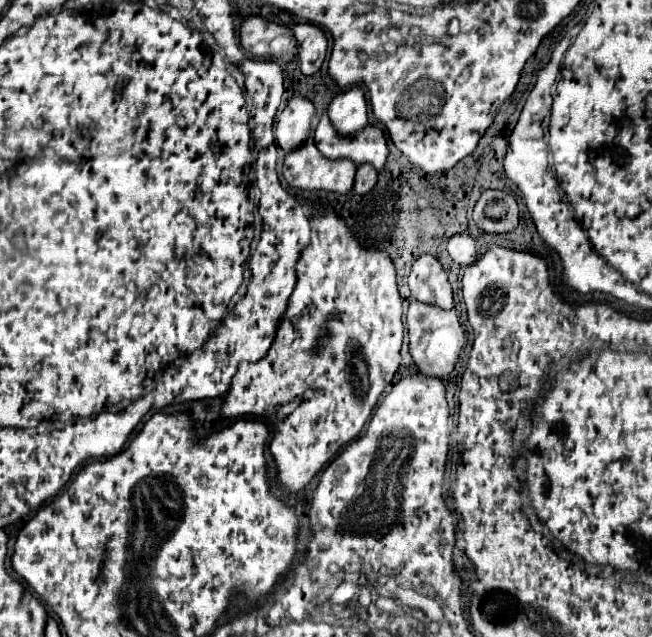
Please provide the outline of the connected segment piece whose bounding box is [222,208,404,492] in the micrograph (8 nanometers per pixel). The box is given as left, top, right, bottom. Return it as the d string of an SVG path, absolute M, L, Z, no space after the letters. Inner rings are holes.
M324 210L324 212L314 212L312 214L312 242L310 246L302 252L298 264L296 264L296 274L298 274L298 284L290 296L290 304L288 304L288 310L286 310L286 316L282 320L282 324L278 326L278 332L276 332L276 340L270 348L270 352L266 354L266 358L254 362L254 364L240 364L238 368L238 374L234 376L232 380L232 388L226 396L226 402L222 406L222 416L230 418L230 416L270 416L276 414L278 420L284 420L284 426L276 426L276 432L274 432L274 442L270 442L270 452L274 456L274 462L278 466L278 480L282 484L282 488L286 492L298 492L302 490L310 480L312 476L326 464L332 460L332 456L342 448L346 446L348 442L352 442L360 430L364 428L366 420L370 418L380 394L384 392L384 388L390 384L394 372L398 370L398 364L400 364L400 346L402 346L402 298L398 294L398 288L396 288L396 270L394 270L394 264L392 260L386 256L386 252L376 252L376 250L364 250L358 246L358 242L350 236L346 224L336 218L334 210Z

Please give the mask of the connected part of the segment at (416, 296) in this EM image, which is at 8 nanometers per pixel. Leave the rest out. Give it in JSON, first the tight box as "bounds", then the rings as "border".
{"bounds":[408,254,454,310],"border":[[[422,254],[412,264],[408,286],[410,286],[410,298],[416,302],[438,306],[442,310],[454,308],[448,276],[440,266],[440,262],[430,254]]]}

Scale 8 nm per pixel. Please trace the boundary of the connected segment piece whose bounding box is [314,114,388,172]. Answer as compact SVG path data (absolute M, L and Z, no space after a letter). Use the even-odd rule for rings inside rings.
M324 114L314 130L314 142L328 160L348 158L356 166L372 164L378 172L386 166L388 144L384 132L378 126L366 126L360 132L354 132L354 136L338 136Z

